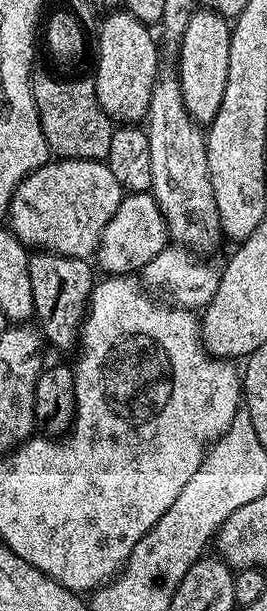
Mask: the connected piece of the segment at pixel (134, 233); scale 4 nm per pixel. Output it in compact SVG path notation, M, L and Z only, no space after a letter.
M132 191L124 194L121 205L117 205L117 213L113 213L109 225L105 225L105 229L101 233L97 252L100 267L98 267L98 270L100 272L103 270L103 273L108 276L134 276L136 273L142 272L143 267L149 265L149 261L153 261L153 257L157 257L157 253L161 253L161 249L165 249L167 246L169 246L169 236L165 225L165 217L157 205L155 196L150 191Z

